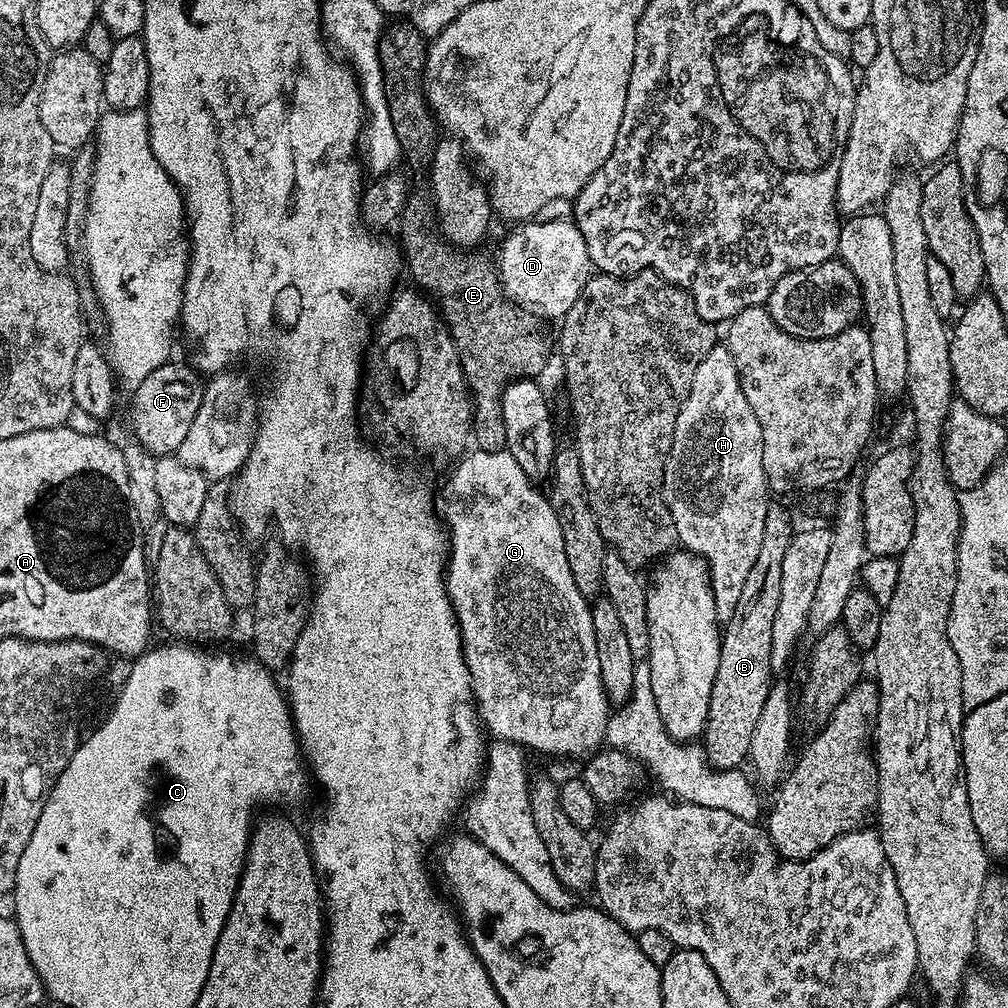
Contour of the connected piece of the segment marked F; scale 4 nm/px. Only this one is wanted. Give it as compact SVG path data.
M169 362L158 366L131 393L132 396L132 432L134 440L156 458L179 453L186 433L190 431L190 422L200 409L200 400L204 397L201 381L196 381L198 372L191 363L175 364Z

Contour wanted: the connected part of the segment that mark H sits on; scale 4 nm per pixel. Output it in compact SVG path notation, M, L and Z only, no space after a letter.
M727 343L714 345L710 354L698 362L698 370L694 370L694 382L678 414L664 467L664 501L674 518L677 541L707 564L716 619L726 622L734 614L734 606L738 606L742 594L742 582L746 582L746 574L750 574L750 566L758 558L770 503L766 474L762 470L762 430L758 418L754 418L754 410L750 410L750 402L746 402L746 394L742 394L738 370Z

